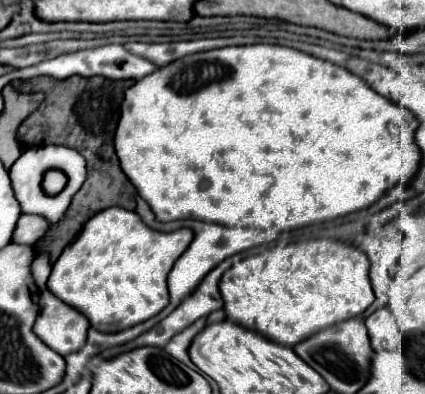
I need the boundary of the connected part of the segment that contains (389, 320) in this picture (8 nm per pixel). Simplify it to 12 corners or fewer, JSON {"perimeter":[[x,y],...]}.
{"perimeter":[[390,308],[366,318],[376,352],[398,348],[404,336]]}

